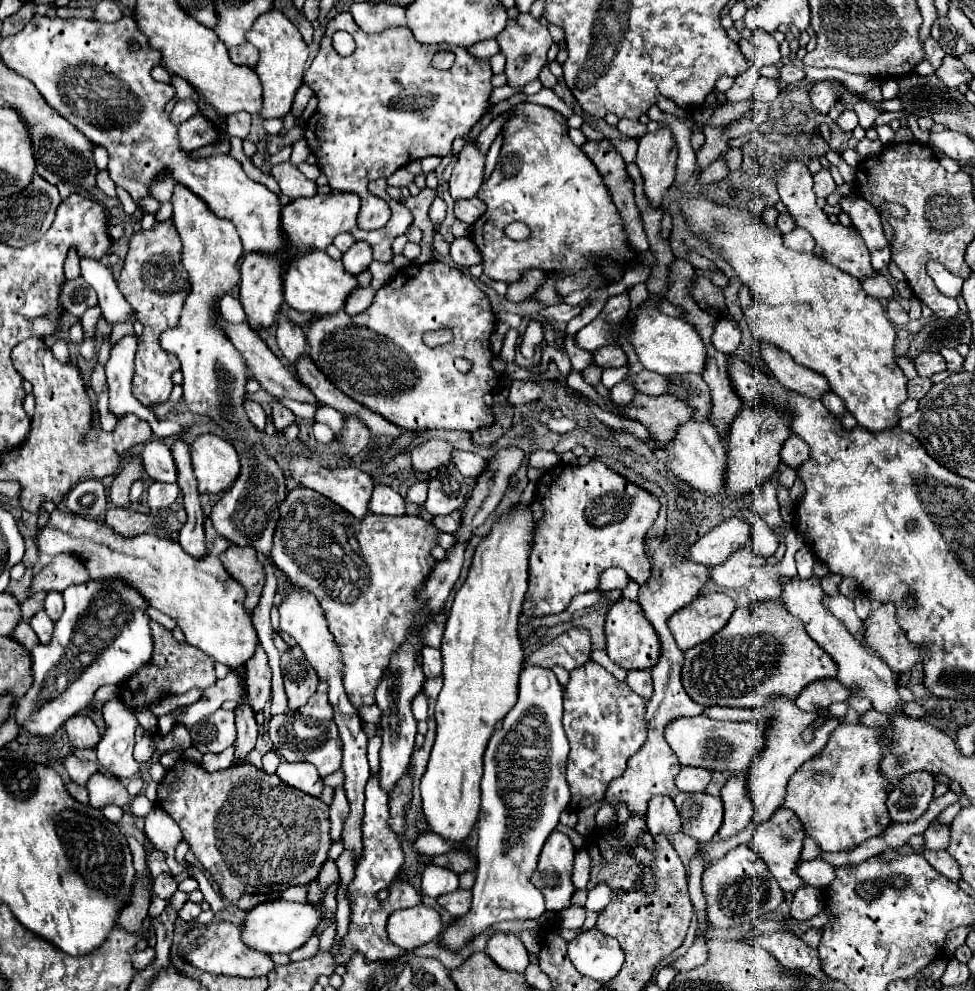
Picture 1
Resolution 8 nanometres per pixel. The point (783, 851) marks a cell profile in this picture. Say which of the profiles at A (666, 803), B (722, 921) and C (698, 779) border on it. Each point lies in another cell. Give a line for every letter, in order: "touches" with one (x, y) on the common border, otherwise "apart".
A: apart
B: touches (768, 868)
C: apart

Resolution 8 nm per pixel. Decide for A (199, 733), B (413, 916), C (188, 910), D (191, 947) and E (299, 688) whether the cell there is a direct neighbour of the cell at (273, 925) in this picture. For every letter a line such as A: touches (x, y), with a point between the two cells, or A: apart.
A: apart
B: apart
C: apart
D: touches (251, 947)
E: apart

